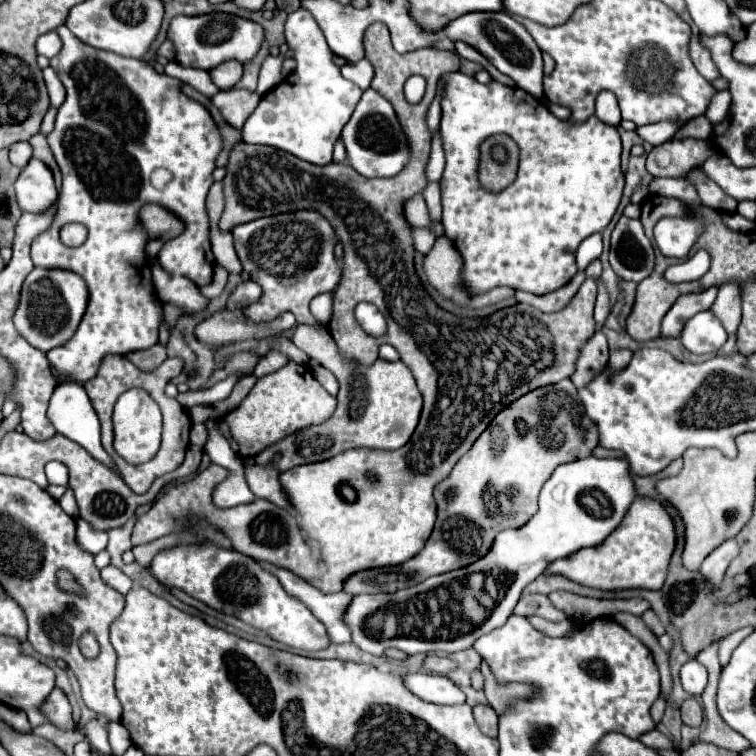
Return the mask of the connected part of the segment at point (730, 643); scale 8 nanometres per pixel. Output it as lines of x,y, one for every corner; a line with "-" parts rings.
742,628
742,630
736,630
734,634
726,636
720,640
720,664
726,666
728,660
730,660
730,654
734,652
734,648
752,632
752,628

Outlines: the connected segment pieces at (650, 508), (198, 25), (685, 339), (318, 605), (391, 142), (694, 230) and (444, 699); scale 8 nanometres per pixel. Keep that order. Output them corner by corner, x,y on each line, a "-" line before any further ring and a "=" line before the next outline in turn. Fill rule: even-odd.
636,498
618,528
600,544
582,548
568,558
556,560
544,574
560,574
576,584
598,590
628,590
646,588
660,590
666,578
666,568
674,552
674,524
664,506
650,498
=
204,14
204,16
176,16
170,22
168,40
174,44
176,62
188,68
212,70
218,64
234,58
238,62
248,62
260,48
264,40
262,26
242,20
230,14
=
698,312
686,326
680,336
684,348
692,354
712,354
718,352
728,334
722,328
720,320
712,312
=
262,564
262,568
266,568
268,572
272,572
284,586
284,590
298,598
300,602
304,602
310,612
326,626
326,632
330,636
332,642
350,642
350,628
346,628
344,622
344,614
346,614
346,604
350,604
350,600
354,596
350,596
348,592
336,592
336,594
324,594
318,588
310,586
306,580
302,580
300,576
270,566
270,564
=
368,88
362,94
352,118
348,120
348,124
342,130
340,140
342,140
342,144
346,148
346,154
348,154
346,162
358,174
362,174
366,178
394,176
408,162
408,144
406,144
406,138
404,138
404,132
402,132
400,124
398,124
398,118
394,114
394,108
386,98
382,98
372,88
=
694,212
692,218
662,218
654,226
654,240
664,256
686,258
700,232
702,220
700,214
=
406,674
404,684
416,696
434,704
462,704
464,692
446,676
438,674

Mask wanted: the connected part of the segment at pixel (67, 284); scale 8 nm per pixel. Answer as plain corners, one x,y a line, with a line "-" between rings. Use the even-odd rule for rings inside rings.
34,268
22,284
20,302
14,312
14,326
28,340
28,344
34,344
34,348
42,352
48,352
50,348
66,344
74,336
86,312
86,304
88,304
88,290
78,274
68,270

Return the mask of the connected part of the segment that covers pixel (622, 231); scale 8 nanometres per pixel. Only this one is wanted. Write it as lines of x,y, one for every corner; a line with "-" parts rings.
622,216
612,230
610,264
618,278
642,282
654,270
654,252
650,240
644,236
640,220

